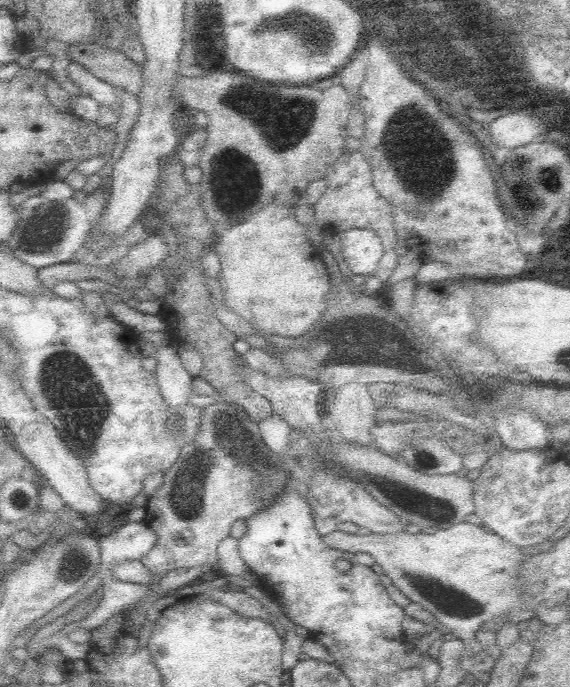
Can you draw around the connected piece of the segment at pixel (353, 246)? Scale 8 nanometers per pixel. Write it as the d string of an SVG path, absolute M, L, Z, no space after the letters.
M353 228L342 232L339 252L348 264L349 274L372 276L384 250L381 240L372 230Z

